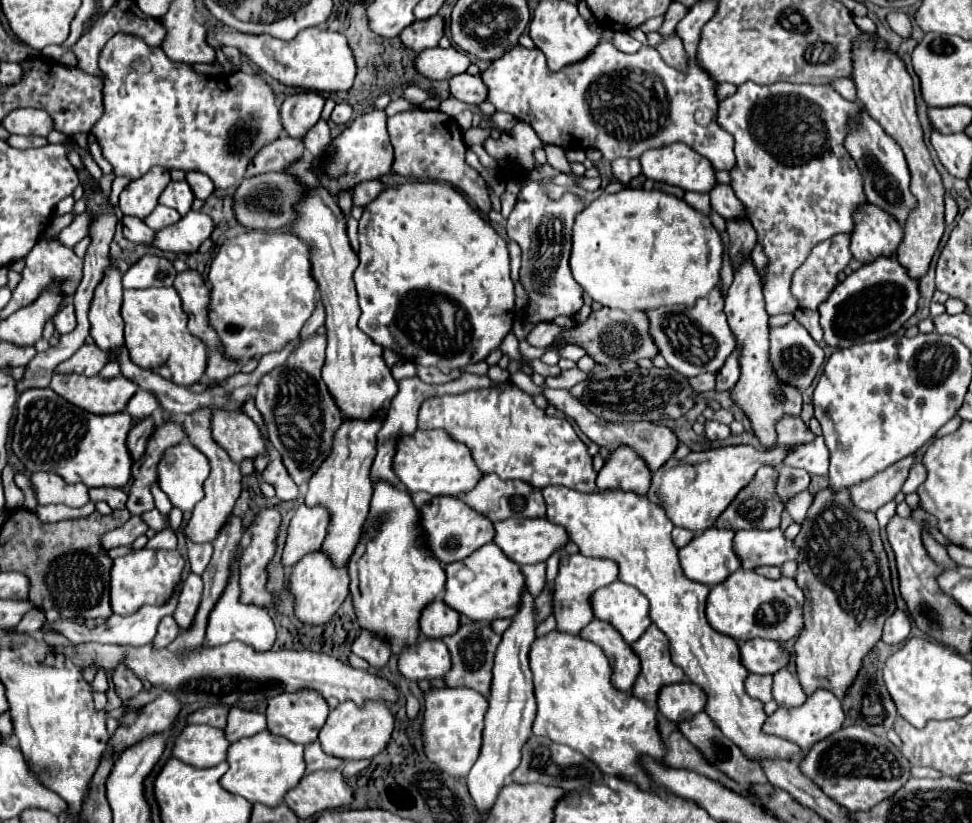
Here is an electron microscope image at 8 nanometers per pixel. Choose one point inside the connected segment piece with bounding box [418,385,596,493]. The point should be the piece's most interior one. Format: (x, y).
(508, 435)

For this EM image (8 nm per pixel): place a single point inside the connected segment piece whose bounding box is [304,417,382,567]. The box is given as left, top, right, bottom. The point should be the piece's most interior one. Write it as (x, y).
(342, 485)

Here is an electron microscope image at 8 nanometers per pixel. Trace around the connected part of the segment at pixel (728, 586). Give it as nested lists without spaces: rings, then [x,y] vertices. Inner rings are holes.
[[[738,569],[726,581],[710,589],[706,617],[712,629],[740,643],[754,637],[764,637],[784,643],[796,639],[804,629],[802,605],[804,605],[804,591],[796,585],[796,579],[784,575],[780,579],[766,579],[762,575],[756,575],[754,571]]]

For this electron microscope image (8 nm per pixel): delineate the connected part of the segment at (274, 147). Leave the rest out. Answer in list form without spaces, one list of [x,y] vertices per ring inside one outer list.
[[[282,135],[274,143],[264,145],[258,151],[258,155],[252,157],[252,163],[248,163],[244,179],[256,177],[260,173],[284,171],[292,161],[302,159],[302,157],[304,157],[304,143],[300,139]]]

